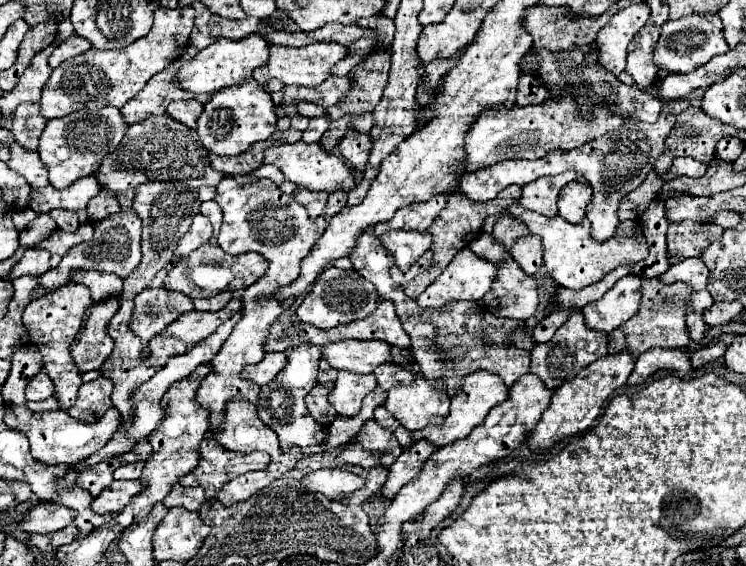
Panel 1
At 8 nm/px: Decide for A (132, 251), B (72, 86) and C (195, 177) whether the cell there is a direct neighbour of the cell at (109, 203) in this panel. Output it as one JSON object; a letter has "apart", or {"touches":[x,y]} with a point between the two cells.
{"A":{"touches":[113,213]},"B":"apart","C":{"touches":[108,190]}}

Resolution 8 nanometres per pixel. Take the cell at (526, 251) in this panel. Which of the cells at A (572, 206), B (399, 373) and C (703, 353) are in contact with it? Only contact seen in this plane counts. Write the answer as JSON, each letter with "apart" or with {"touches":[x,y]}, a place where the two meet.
{"A":"apart","B":"apart","C":"apart"}

